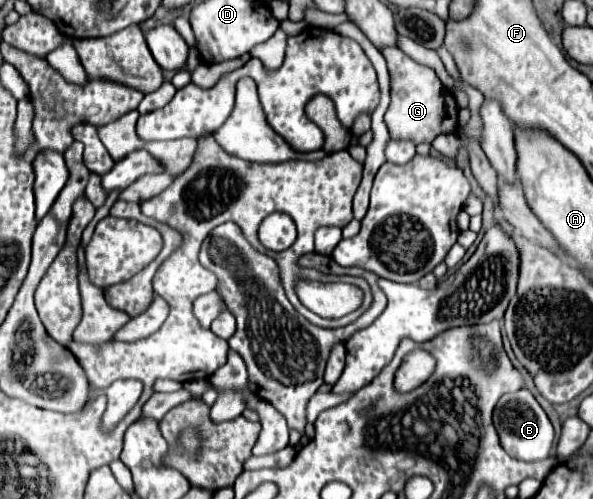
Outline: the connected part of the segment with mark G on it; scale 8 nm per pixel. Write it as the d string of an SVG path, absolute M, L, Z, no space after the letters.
M382 47L382 55L388 63L390 75L390 105L384 121L388 125L392 139L412 139L414 143L432 141L440 133L450 133L454 127L454 121L448 117L446 97L450 97L448 91L444 91L444 85L440 83L434 69L416 63L412 57L402 53L398 47Z

